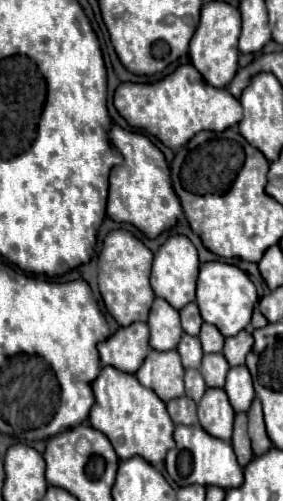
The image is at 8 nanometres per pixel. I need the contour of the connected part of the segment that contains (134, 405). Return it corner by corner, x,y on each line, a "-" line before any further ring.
103,367
99,377
93,381
95,391
95,405
89,415
91,427
105,433
109,437
115,453
119,459
141,457
149,465
157,467
165,461
167,451
173,447
173,421
165,409
165,403
151,391
145,389
135,375
121,373
113,367

